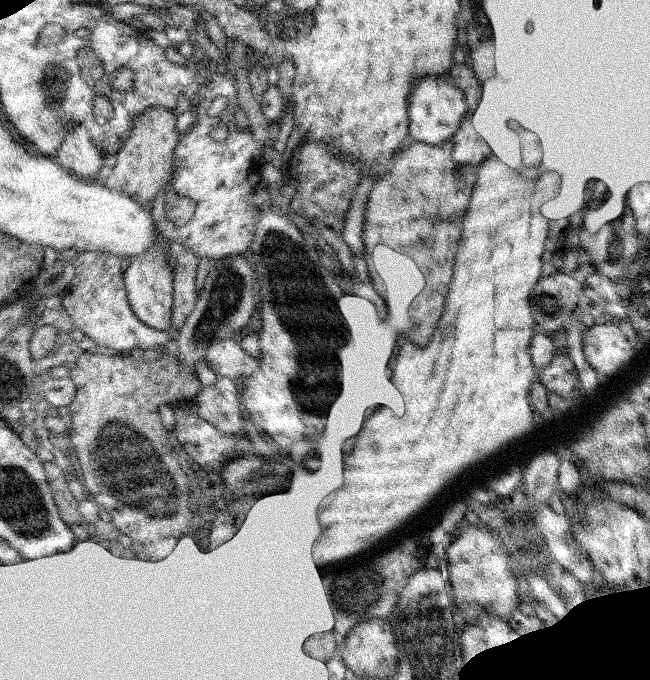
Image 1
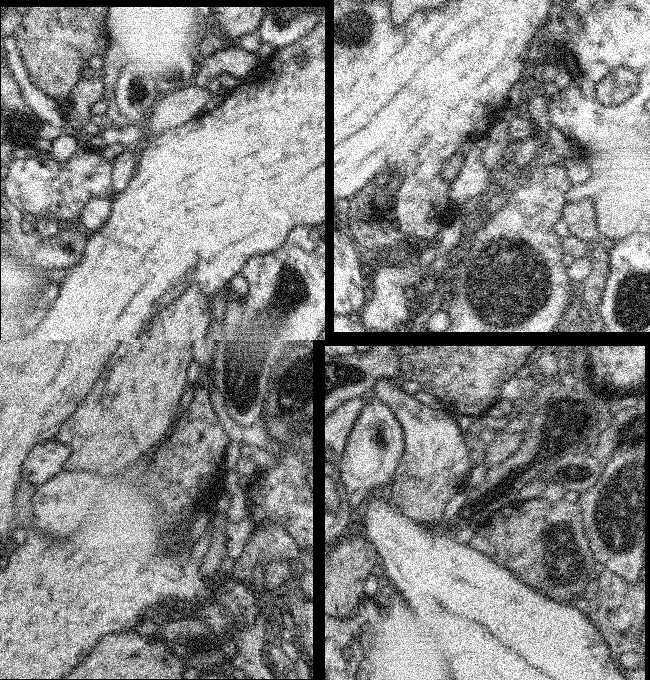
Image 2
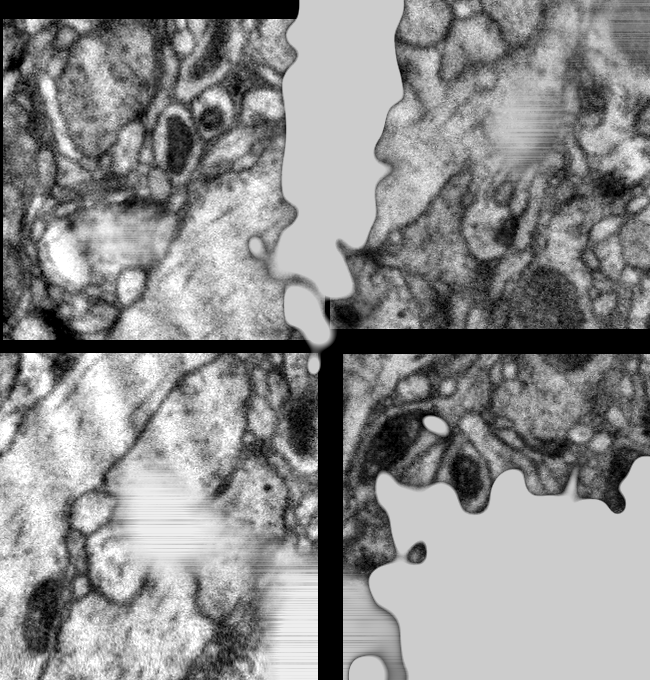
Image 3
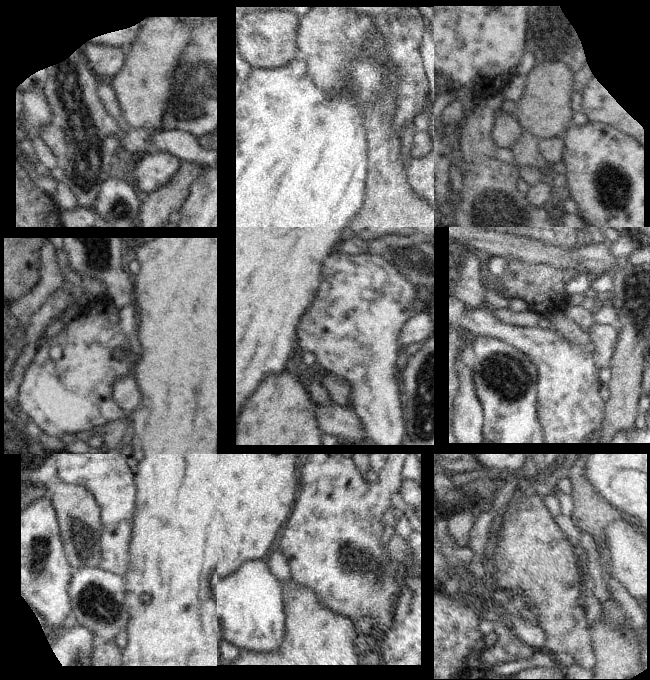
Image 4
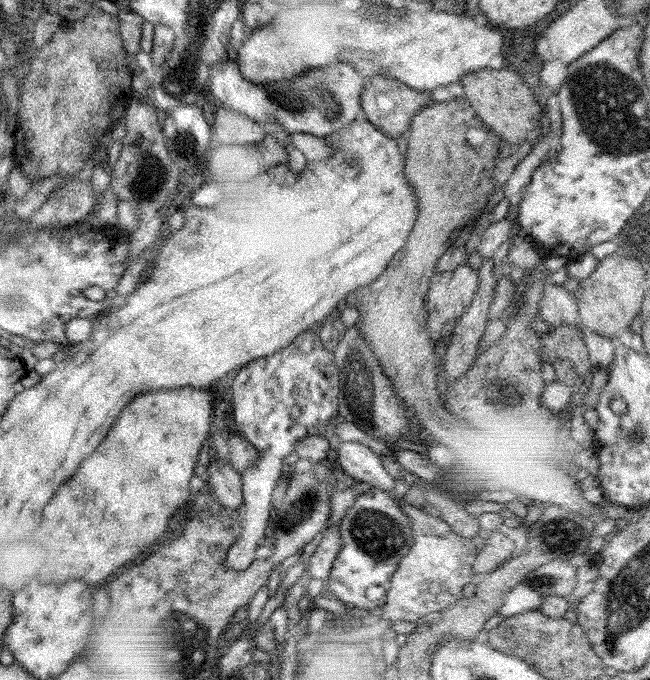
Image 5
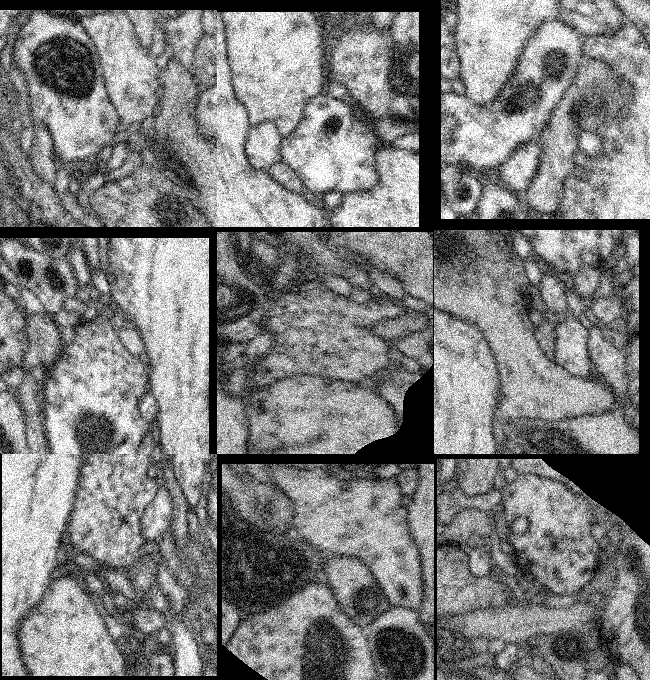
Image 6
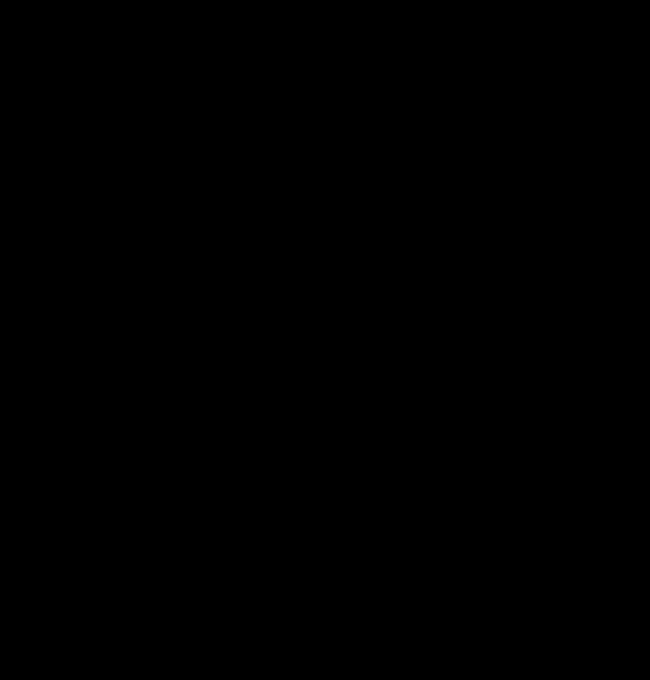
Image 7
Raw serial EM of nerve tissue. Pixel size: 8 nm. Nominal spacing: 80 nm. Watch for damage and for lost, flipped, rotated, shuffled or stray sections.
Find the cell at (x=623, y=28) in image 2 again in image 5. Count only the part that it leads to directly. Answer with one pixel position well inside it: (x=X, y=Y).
(x=581, y=197)

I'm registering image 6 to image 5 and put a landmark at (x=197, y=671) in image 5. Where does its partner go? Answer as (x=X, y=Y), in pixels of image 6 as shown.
(x=253, y=294)

